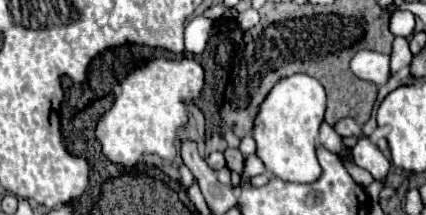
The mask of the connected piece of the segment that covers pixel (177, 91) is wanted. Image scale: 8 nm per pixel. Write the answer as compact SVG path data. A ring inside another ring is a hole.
M152 59L146 67L132 71L120 85L120 95L110 111L102 115L96 127L96 137L102 153L120 165L134 167L142 153L156 153L166 163L176 155L174 139L186 123L186 103L196 99L204 85L204 69L194 59Z

